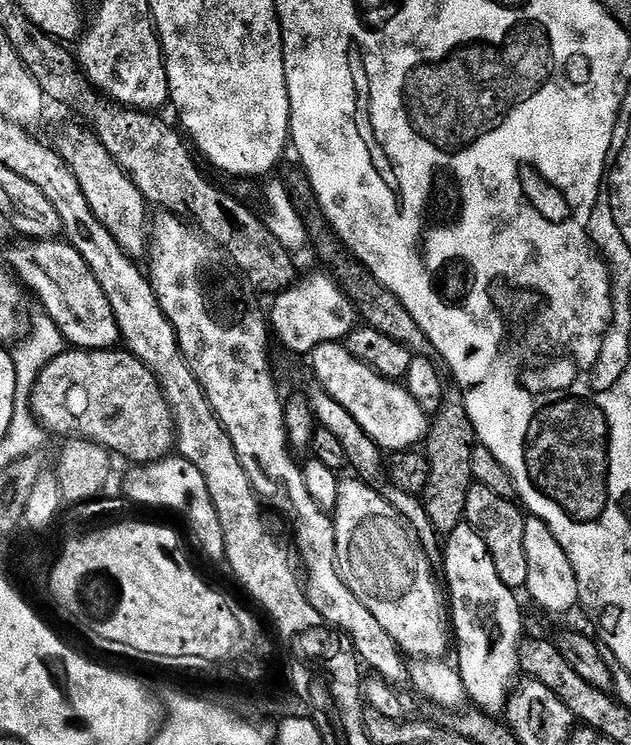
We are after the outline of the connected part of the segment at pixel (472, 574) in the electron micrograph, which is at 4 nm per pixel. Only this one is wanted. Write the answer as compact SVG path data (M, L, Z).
M461 526L452 533L452 553L448 556L448 568L456 575L460 596L468 607L456 616L460 640L464 643L460 648L458 669L464 677L471 703L478 704L483 713L496 718L504 707L509 707L508 687L512 679L522 672L520 653L526 643L524 612L516 597L519 595L502 580L496 559L492 557L483 535L475 527L472 528Z

